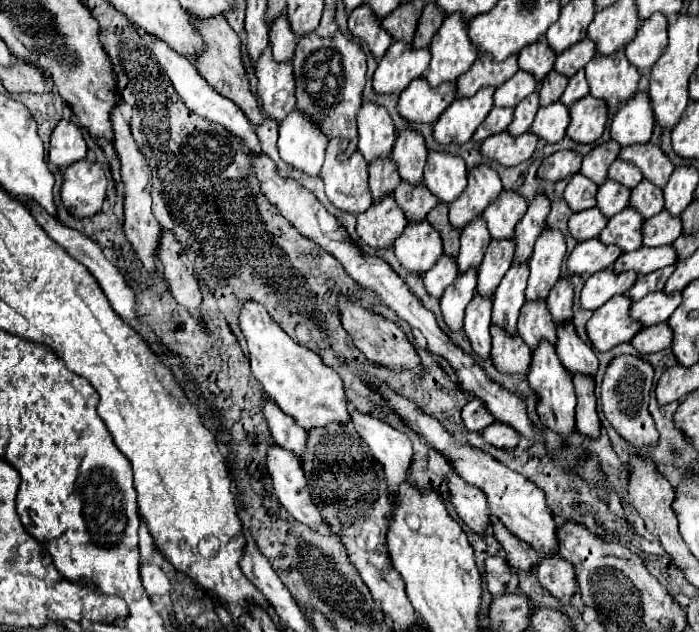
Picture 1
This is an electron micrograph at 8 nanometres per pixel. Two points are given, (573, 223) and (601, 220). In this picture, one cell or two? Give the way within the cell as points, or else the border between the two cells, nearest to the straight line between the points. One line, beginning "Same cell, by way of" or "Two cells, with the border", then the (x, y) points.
Same cell, by way of (584, 216)

